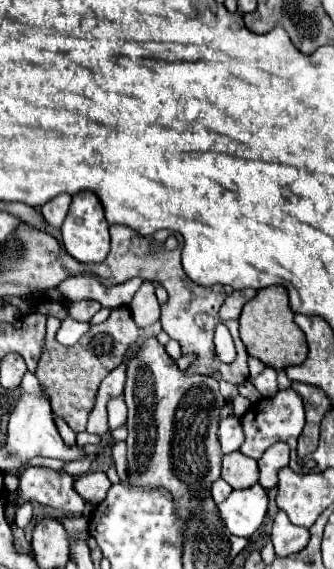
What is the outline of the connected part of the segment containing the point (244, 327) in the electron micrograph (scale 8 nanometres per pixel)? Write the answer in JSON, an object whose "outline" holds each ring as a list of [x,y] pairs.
{"outline":[[[283,286],[259,290],[253,300],[243,306],[239,318],[239,336],[247,348],[247,354],[259,358],[265,366],[283,370],[287,366],[299,366],[307,358],[307,340],[301,328],[293,320],[293,310],[289,308],[289,296]]]}

